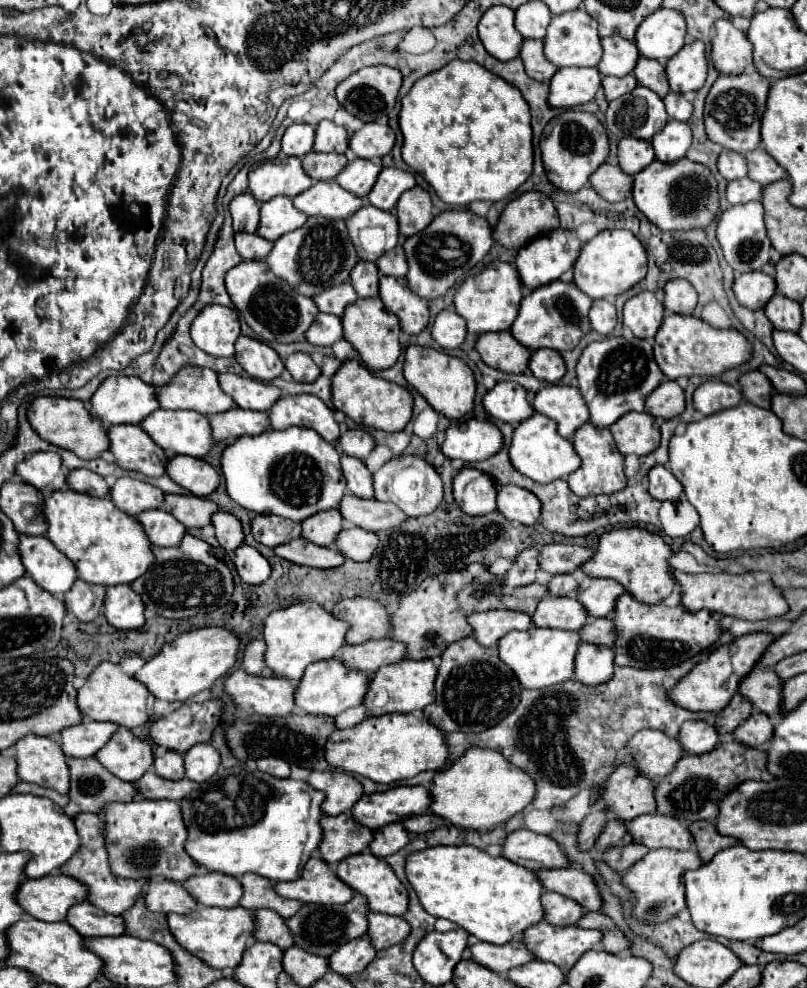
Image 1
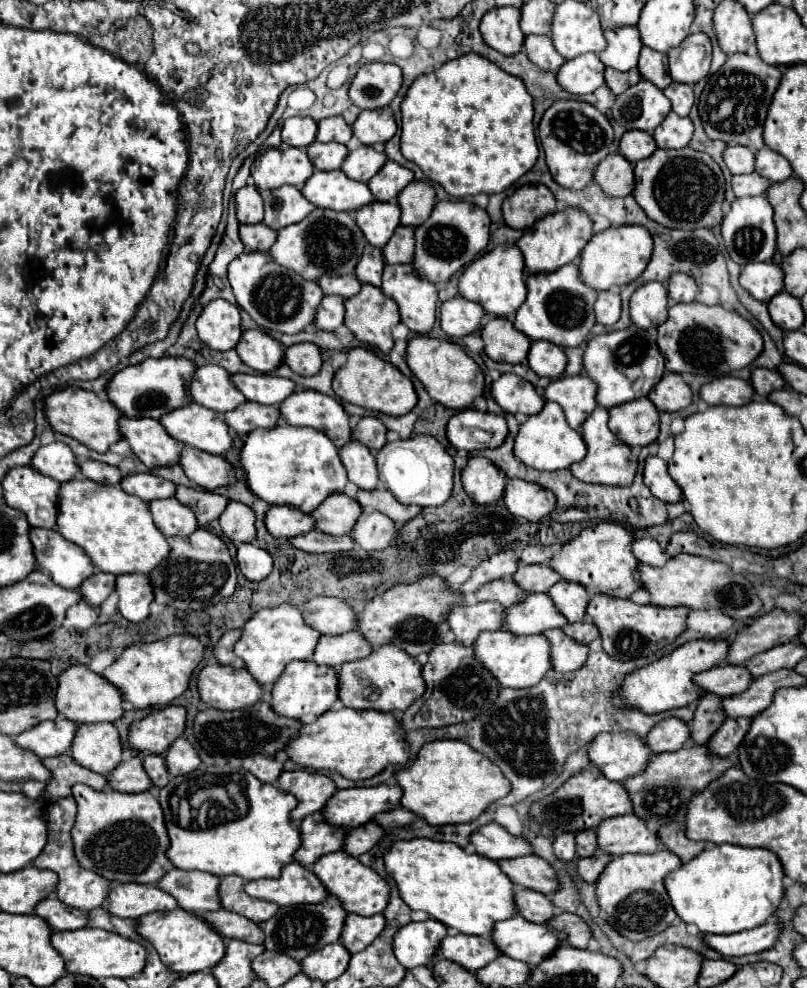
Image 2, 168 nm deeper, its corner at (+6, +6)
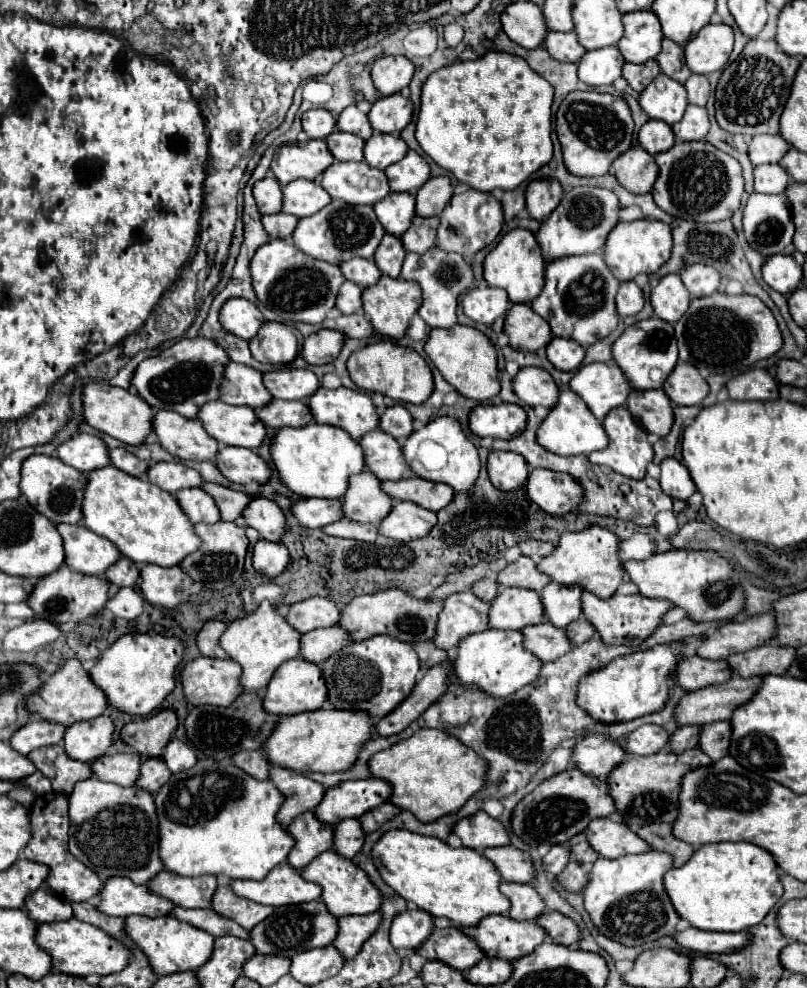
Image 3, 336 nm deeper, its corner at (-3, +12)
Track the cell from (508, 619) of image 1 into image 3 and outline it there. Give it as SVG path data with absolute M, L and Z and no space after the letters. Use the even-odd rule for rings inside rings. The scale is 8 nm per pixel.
M470 590L452 594L444 600L442 614L438 616L436 634L432 638L436 648L454 652L458 642L474 632L488 628L488 602L476 598Z

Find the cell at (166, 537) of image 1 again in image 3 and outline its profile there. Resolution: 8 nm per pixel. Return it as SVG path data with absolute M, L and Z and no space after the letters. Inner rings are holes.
M184 488L176 492L176 498L186 512L186 516L196 524L196 522L206 522L214 524L220 520L218 516L218 506L210 494L206 494L202 488Z

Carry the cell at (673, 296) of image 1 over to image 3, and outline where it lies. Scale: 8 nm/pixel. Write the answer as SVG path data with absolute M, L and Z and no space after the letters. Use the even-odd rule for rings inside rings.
M706 264L686 266L680 272L680 278L694 298L714 294L722 284L722 276L718 274L718 270L712 270L712 266L706 266Z

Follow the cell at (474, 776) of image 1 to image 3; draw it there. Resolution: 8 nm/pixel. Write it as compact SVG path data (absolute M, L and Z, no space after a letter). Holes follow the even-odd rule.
M422 728L388 750L374 754L368 760L368 768L374 778L390 782L392 796L388 800L402 810L410 810L420 822L434 822L444 814L456 812L482 788L486 776L486 762L474 750L462 746L442 730L430 728Z

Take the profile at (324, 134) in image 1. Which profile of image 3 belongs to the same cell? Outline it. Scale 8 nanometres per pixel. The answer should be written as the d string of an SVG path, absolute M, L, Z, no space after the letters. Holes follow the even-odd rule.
M348 106L340 116L338 116L338 130L342 132L352 132L364 140L368 140L372 136L372 126L368 122L368 116L364 112L360 112L356 106Z

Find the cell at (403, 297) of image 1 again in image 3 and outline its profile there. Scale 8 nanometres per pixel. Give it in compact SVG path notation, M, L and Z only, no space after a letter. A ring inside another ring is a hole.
M430 248L426 254L406 254L404 266L402 266L402 278L414 280L422 288L422 306L418 314L430 328L452 328L458 324L456 310L458 310L458 298L466 294L472 288L474 272L470 262L462 254L446 252L442 248Z

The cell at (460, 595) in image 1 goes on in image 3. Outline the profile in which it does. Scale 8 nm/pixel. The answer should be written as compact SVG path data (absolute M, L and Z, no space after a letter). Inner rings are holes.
M398 588L382 590L376 594L364 594L352 598L340 614L338 626L350 634L350 640L364 640L374 634L388 634L402 642L416 642L416 640L432 640L436 632L436 620L442 610L442 602L432 600L418 600L408 596Z

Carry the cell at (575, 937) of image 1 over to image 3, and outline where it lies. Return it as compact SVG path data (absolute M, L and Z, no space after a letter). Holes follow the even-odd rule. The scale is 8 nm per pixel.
M490 914L478 926L460 928L468 938L474 938L486 958L514 960L530 954L544 942L546 932L534 922L518 922L508 916Z

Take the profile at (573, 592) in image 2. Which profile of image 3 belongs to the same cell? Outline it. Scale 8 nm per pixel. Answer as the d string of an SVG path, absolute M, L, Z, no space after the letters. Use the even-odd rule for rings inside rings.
M548 582L540 592L540 600L544 606L544 620L556 628L564 628L568 622L574 622L580 608L582 588L578 586L558 586L556 582Z

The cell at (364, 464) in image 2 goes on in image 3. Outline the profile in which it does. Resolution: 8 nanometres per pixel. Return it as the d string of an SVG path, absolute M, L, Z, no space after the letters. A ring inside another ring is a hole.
M374 430L360 440L360 446L368 470L378 474L380 480L400 480L410 472L410 466L406 466L406 460L402 458L402 446L394 436Z

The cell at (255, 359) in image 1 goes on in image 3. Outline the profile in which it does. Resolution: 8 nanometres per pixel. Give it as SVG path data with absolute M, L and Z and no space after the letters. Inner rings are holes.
M266 322L250 340L250 352L262 364L290 364L298 356L298 348L300 332L280 322Z

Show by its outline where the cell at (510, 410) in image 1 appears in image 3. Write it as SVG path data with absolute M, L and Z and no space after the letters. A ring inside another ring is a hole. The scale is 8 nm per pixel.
M522 368L514 380L514 394L530 406L546 406L554 408L558 402L558 386L554 378L542 368Z

